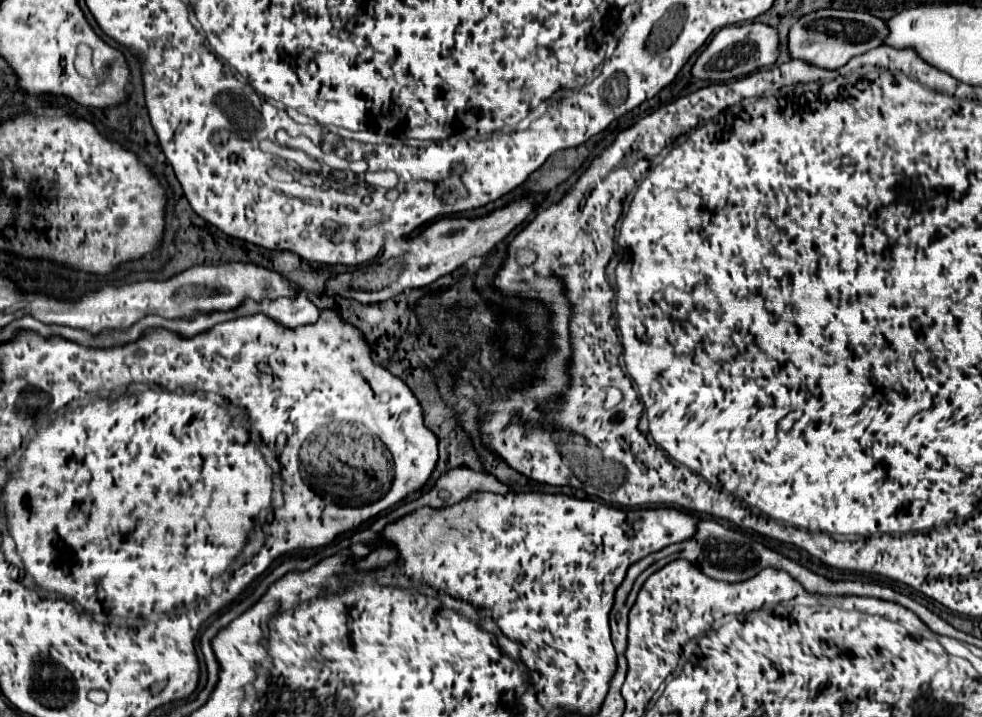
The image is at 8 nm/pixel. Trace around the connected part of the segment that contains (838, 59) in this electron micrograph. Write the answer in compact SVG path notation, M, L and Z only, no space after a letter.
M824 9L824 11L808 13L808 15L800 17L790 27L788 53L790 53L790 59L806 61L812 67L838 69L838 67L846 65L854 55L866 53L874 47L880 47L882 37L886 37L886 25L882 19L876 19L870 13Z

